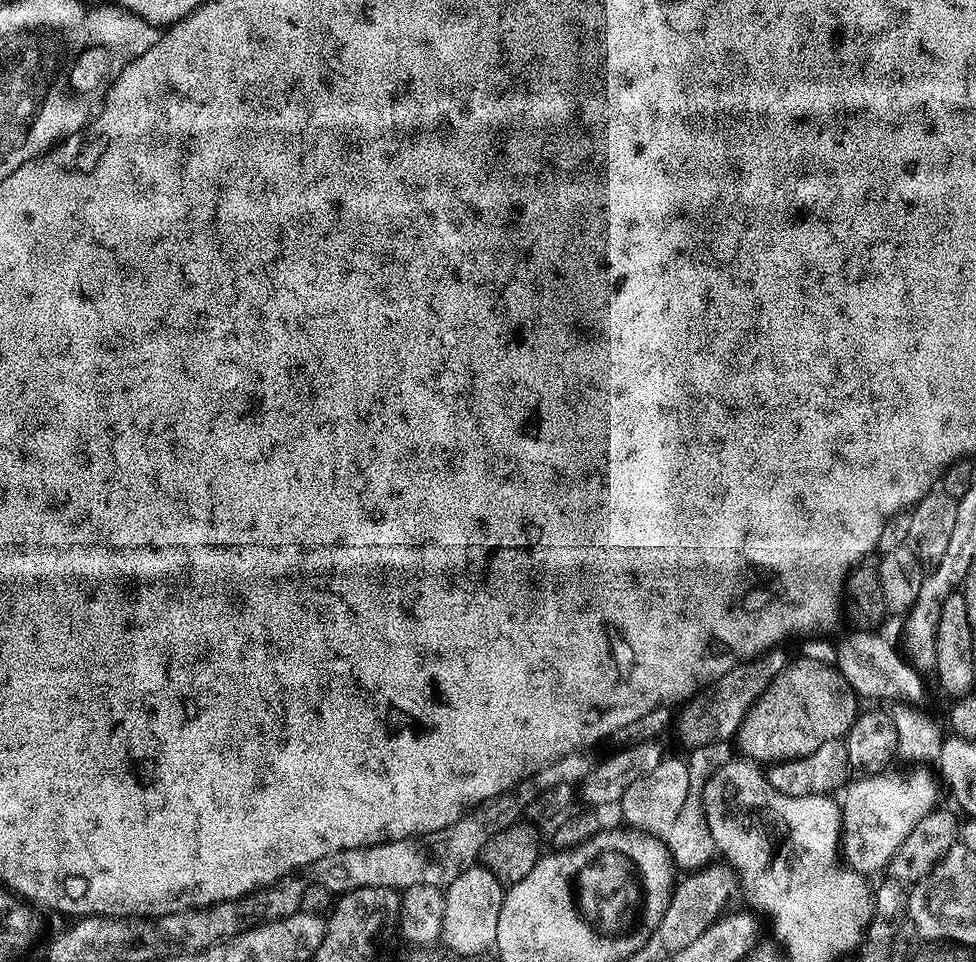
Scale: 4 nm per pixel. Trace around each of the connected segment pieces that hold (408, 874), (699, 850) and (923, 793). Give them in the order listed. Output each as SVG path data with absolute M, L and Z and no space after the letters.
M587 751L571 752L548 768L538 770L510 792L503 792L489 800L483 800L477 808L467 812L458 822L442 830L427 832L421 836L407 836L401 840L387 840L369 848L351 848L332 852L326 858L311 865L311 879L326 886L334 894L352 892L355 888L374 886L403 890L414 886L434 886L443 889L452 884L458 874L473 867L481 859L484 847L494 834L505 832L525 815L528 805L539 801L544 792L552 790L559 783L579 785L594 769L594 760Z
M712 741L703 744L702 747L691 749L686 763L689 771L689 787L687 791L686 802L682 804L682 810L678 810L678 818L674 818L674 826L666 833L666 843L670 855L677 865L680 864L687 871L696 871L699 868L707 867L714 859L717 853L717 846L713 835L710 832L710 826L706 823L704 808L704 788L706 782L712 776L714 770L723 764L727 764L734 754L734 750L727 741Z
M912 772L908 780L888 775L853 779L843 793L842 856L857 872L871 874L879 868L887 869L906 834L910 834L910 830L937 807L936 780L930 773Z

